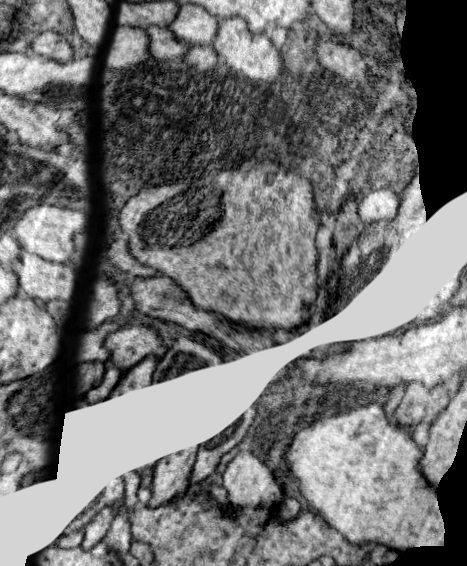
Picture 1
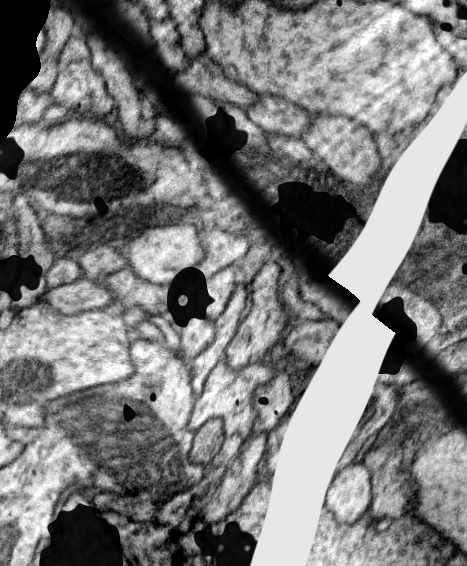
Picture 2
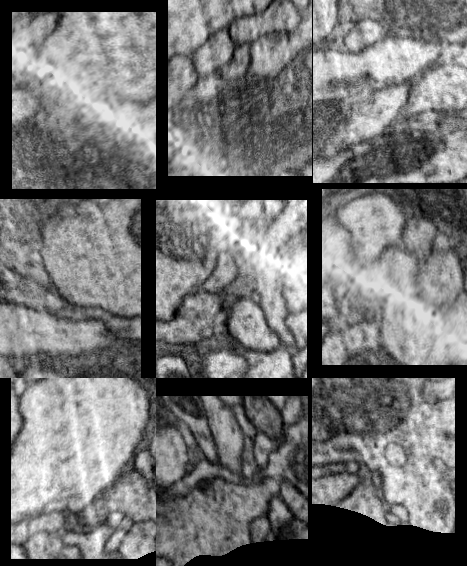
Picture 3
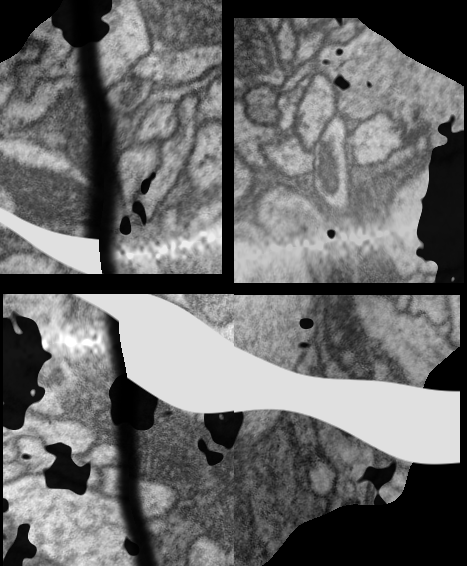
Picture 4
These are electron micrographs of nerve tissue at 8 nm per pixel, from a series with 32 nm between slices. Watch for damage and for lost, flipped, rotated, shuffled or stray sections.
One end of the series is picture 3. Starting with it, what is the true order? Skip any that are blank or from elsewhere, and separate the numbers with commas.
3, 1, 4, 2

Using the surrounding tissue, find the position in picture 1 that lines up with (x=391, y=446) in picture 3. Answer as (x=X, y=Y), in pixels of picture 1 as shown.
(x=16, y=452)

